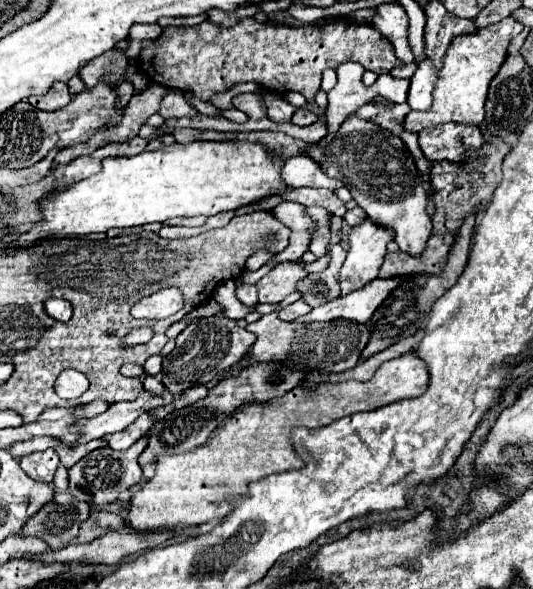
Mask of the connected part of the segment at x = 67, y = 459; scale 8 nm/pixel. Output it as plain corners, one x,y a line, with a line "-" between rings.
104,438
100,440
90,440
86,444
76,444
76,446
58,446
56,452
60,456
60,462
66,466
66,468
72,468
80,458
84,458
88,452
96,450
96,448
102,448
102,446
108,446
108,442

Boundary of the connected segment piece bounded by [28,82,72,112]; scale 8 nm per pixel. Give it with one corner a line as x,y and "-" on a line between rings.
56,82
56,84
48,90
48,94
44,94
44,96
32,96
32,98
28,98
28,102
30,102
34,108
38,108
38,110
48,110
48,112
60,110
60,108
66,106
70,100
72,100
72,96
70,96
68,86
66,86
64,82

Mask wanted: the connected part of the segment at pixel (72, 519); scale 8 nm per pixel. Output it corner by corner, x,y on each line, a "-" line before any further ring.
56,492
54,500
42,506
20,534
42,538
50,550
60,550
78,536
82,518
88,518
90,504
76,500
70,492

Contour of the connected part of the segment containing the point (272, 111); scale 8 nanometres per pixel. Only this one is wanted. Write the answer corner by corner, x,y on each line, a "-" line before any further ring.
264,92
264,103
266,105
266,112
268,112
268,118
272,122
290,122
290,118
292,118
292,114
296,110
284,98
272,96
270,92

